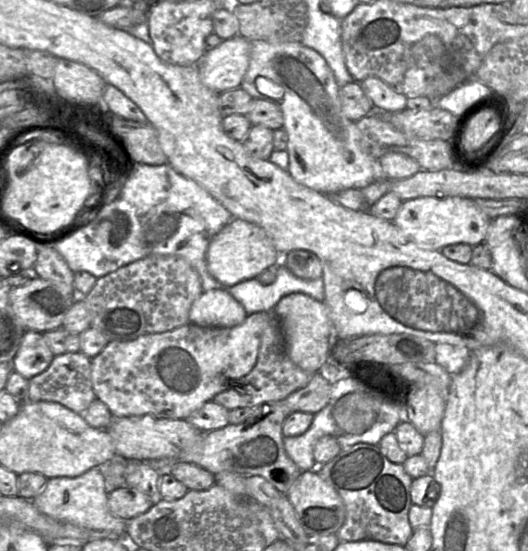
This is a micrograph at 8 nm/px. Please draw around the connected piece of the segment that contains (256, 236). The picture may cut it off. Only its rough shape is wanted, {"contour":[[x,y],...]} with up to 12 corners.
{"contour":[[233,218],[208,245],[225,286],[254,279],[280,253],[259,226]]}

